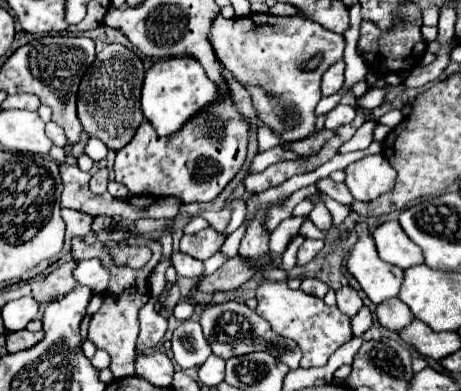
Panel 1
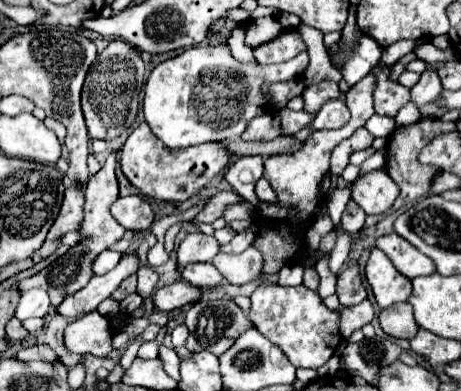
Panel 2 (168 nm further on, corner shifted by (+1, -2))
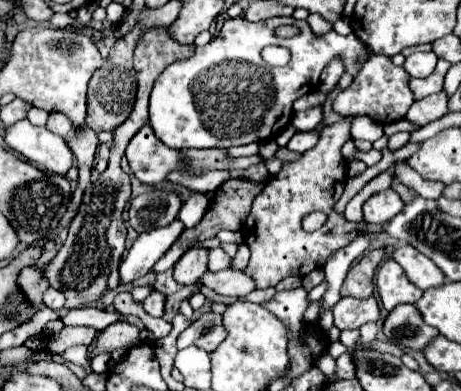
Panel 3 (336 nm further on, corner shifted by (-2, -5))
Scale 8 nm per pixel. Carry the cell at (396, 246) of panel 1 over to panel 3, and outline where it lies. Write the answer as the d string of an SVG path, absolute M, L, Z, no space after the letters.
M408 245L396 247L394 261L398 261L402 265L406 277L422 291L440 287L444 283L444 273L430 259L424 259L424 255L420 255L420 251L416 251Z

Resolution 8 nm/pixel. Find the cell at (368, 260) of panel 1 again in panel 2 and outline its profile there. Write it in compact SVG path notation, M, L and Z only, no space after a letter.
M373 248L369 254L369 260L365 264L365 278L381 308L405 302L411 294L411 280L399 274L379 248Z

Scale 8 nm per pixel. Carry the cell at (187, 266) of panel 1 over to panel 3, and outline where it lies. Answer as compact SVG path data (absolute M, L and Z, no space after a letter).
M230 267L222 269L218 273L208 271L202 277L202 283L220 295L230 295L236 299L242 299L256 289L256 283L252 283L250 275L246 275L244 271L234 271Z

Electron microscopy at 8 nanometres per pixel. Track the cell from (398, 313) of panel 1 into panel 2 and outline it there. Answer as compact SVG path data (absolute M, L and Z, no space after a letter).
M399 302L399 304L385 308L379 314L379 324L387 336L407 338L407 340L413 338L419 328L413 318L413 308L407 302Z

